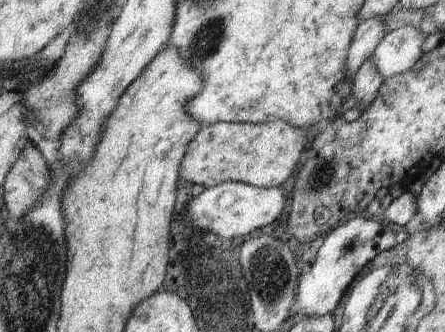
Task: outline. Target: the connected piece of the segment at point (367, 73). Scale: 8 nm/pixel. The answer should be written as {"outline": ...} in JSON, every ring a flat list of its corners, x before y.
{"outline":[[372,55,368,56,362,65,352,75,351,96,356,99,360,111,373,100,378,86,383,81,383,77,379,76,376,71,375,63]]}

